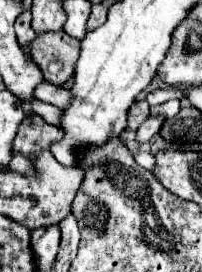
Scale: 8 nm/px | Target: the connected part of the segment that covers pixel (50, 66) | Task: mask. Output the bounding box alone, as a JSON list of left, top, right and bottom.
[29,32,79,84]

